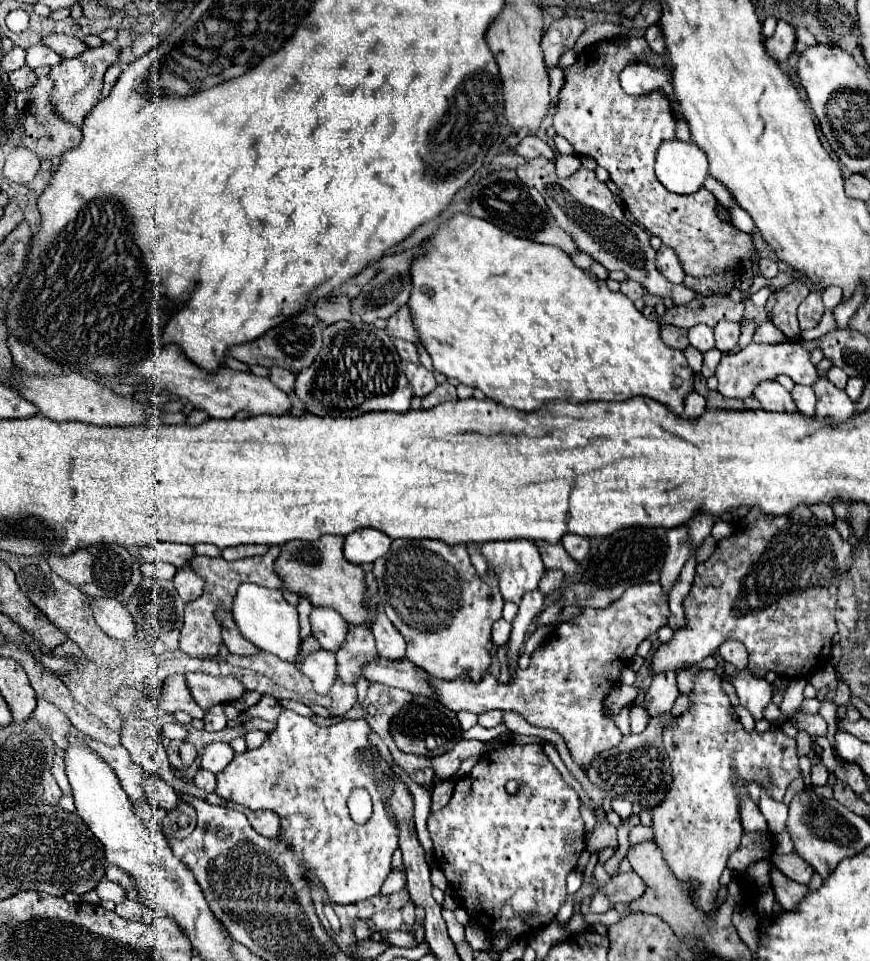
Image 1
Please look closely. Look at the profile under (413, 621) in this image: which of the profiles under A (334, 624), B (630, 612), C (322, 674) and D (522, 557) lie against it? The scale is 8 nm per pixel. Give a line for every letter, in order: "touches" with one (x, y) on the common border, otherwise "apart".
A: apart
B: touches (455, 677)
C: apart
D: touches (497, 586)

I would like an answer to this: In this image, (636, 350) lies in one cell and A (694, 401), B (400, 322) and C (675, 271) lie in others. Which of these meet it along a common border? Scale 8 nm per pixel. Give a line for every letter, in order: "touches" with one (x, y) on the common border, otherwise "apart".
A: touches (684, 402)
B: touches (412, 323)
C: apart

